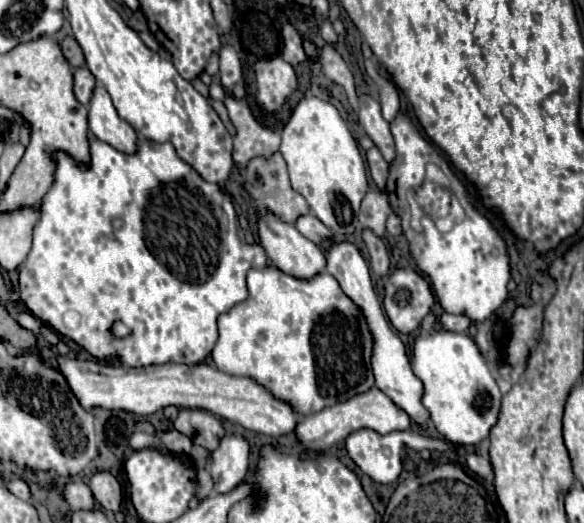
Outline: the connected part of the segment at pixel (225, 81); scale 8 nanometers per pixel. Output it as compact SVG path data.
M223 46L221 52L219 52L219 56L221 56L221 62L219 62L221 84L225 88L233 88L243 78L239 56L237 56L237 52L235 52L233 46Z

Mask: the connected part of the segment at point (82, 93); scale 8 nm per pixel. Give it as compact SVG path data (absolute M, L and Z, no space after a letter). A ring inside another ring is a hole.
M81 66L73 72L75 76L75 96L81 104L89 104L91 100L91 94L93 94L93 88L95 88L95 76L89 72L89 68Z

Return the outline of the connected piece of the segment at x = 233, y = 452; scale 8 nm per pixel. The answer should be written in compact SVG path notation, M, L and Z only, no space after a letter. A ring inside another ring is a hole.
M225 436L219 448L211 454L209 474L213 476L215 492L231 492L245 480L249 464L249 444L241 436Z

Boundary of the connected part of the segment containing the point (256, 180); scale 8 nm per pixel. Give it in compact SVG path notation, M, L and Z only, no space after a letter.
M275 152L269 158L263 156L255 156L249 160L247 168L245 168L245 178L243 178L243 190L247 192L247 196L251 198L253 206L255 206L255 214L257 216L265 216L265 214L273 214L277 216L281 222L287 224L295 224L295 220L299 216L309 214L309 206L305 202L305 198L295 192L289 184L289 176L287 176L287 168L285 168L285 160L281 156L281 152Z

